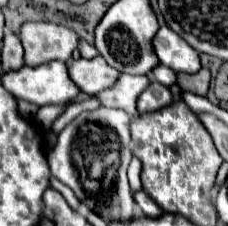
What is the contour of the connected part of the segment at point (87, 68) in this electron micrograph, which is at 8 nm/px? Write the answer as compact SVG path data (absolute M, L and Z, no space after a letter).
M102 57L94 59L76 59L70 63L70 77L86 95L96 95L104 89L110 89L118 81L118 71L110 69Z

